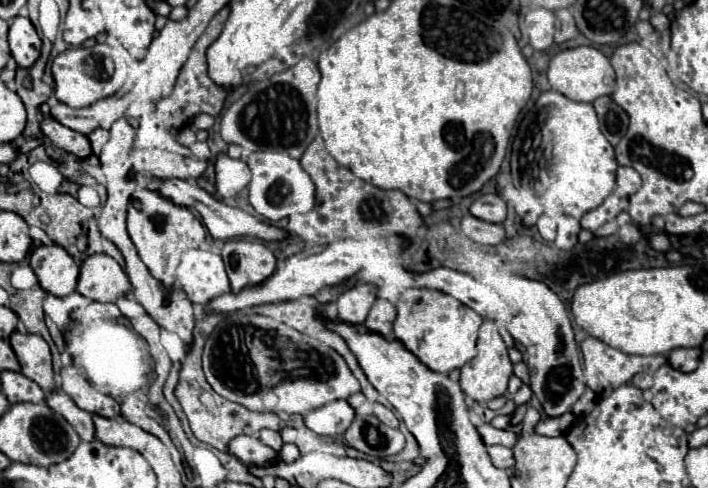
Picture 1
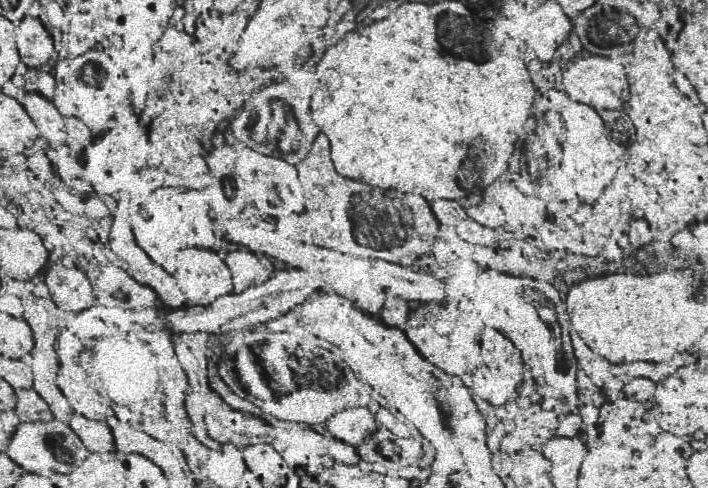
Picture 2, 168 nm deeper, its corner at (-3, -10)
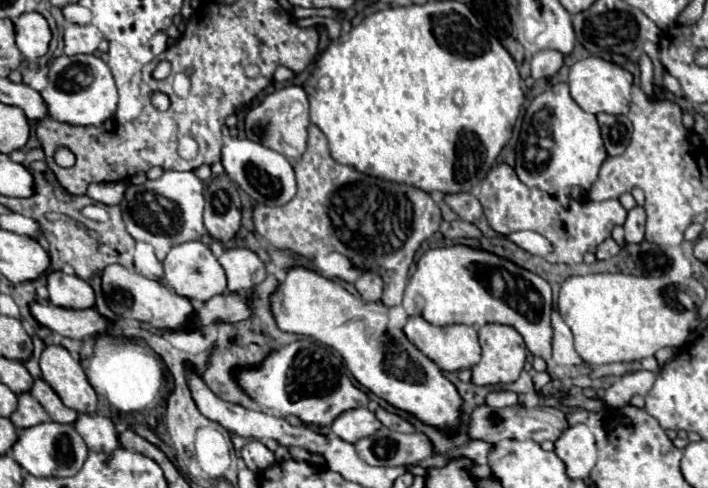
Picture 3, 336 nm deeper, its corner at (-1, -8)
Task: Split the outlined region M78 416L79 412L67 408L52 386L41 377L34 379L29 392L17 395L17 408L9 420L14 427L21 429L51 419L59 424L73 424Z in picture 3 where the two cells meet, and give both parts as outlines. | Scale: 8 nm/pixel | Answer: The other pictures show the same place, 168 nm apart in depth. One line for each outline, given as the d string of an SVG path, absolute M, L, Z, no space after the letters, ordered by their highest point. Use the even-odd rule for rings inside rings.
M42 377L34 379L30 394L36 398L37 402L40 402L53 422L73 424L78 419L79 412L72 410L72 408L67 408L62 403L60 396L52 389L52 386L49 386L48 382L45 382Z
M29 391L17 395L17 408L9 416L9 420L14 424L14 427L21 429L36 426L41 422L48 422L51 418L48 417L44 407L36 401L36 398L32 397Z

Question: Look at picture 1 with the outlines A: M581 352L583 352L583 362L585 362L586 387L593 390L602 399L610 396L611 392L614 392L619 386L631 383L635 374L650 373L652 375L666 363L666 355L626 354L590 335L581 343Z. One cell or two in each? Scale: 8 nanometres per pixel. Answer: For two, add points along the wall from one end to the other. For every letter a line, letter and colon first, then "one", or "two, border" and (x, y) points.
A: one

